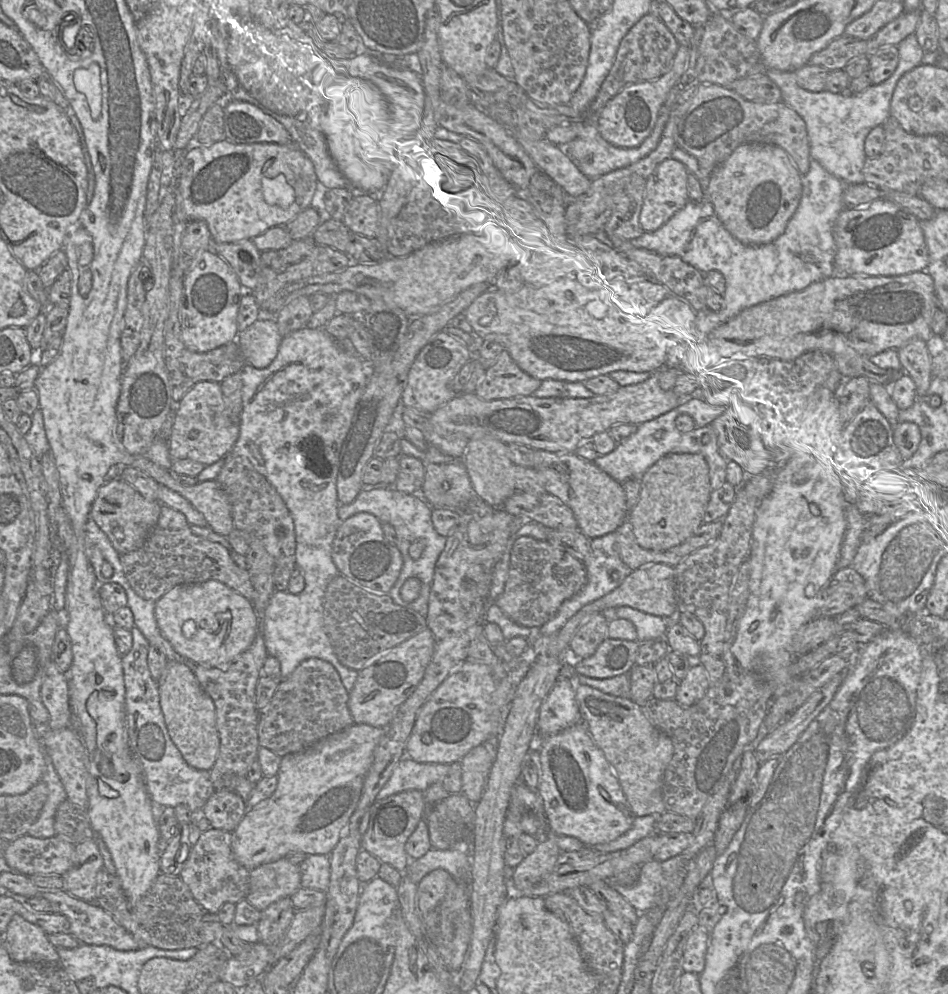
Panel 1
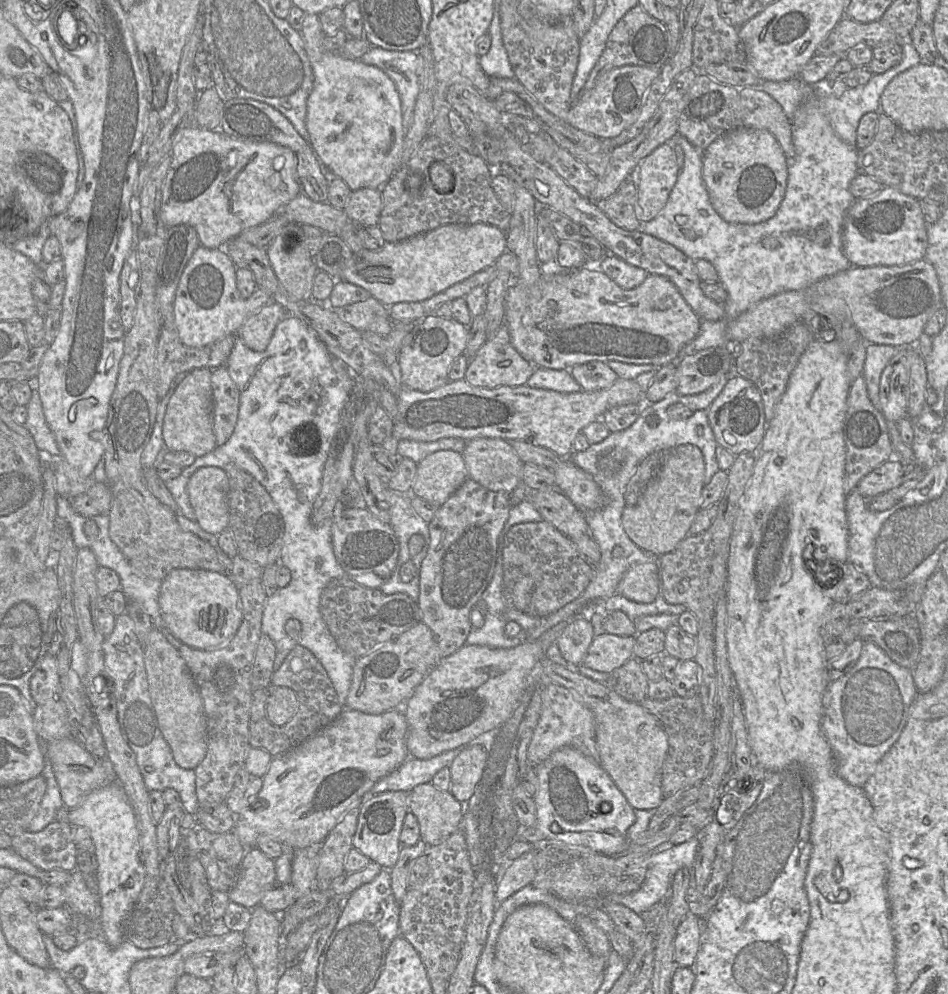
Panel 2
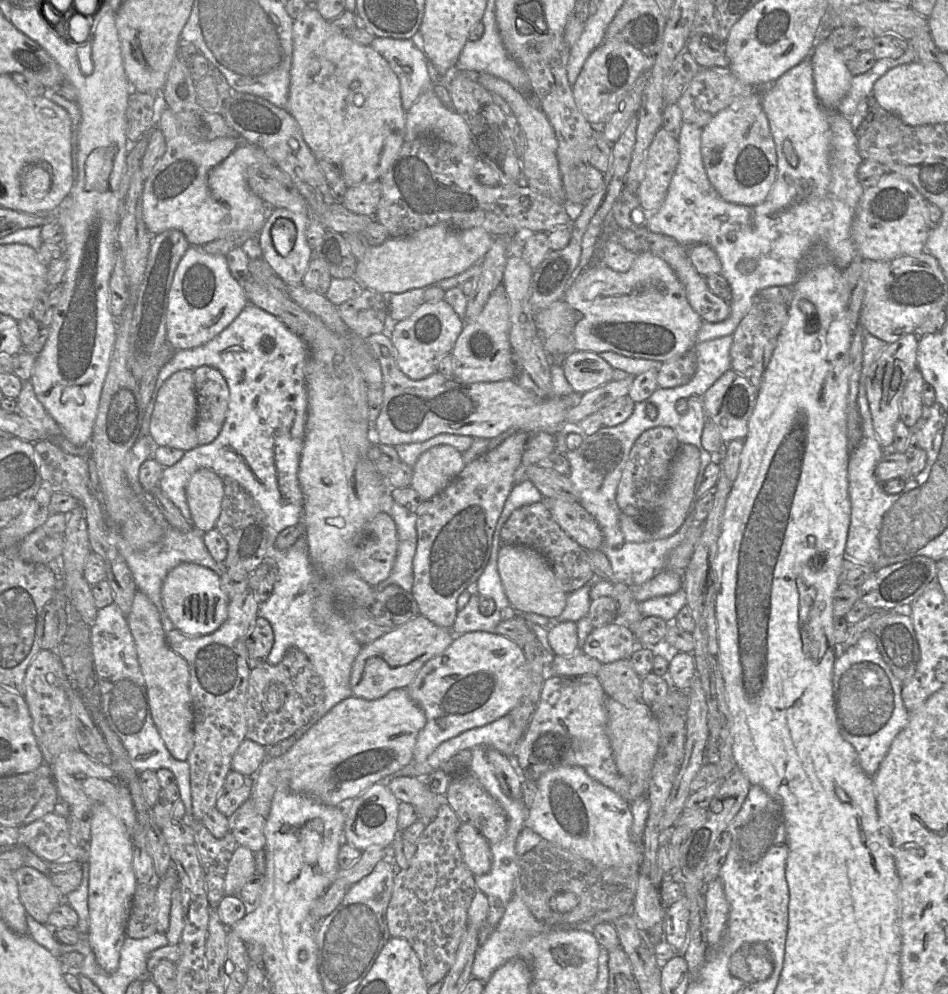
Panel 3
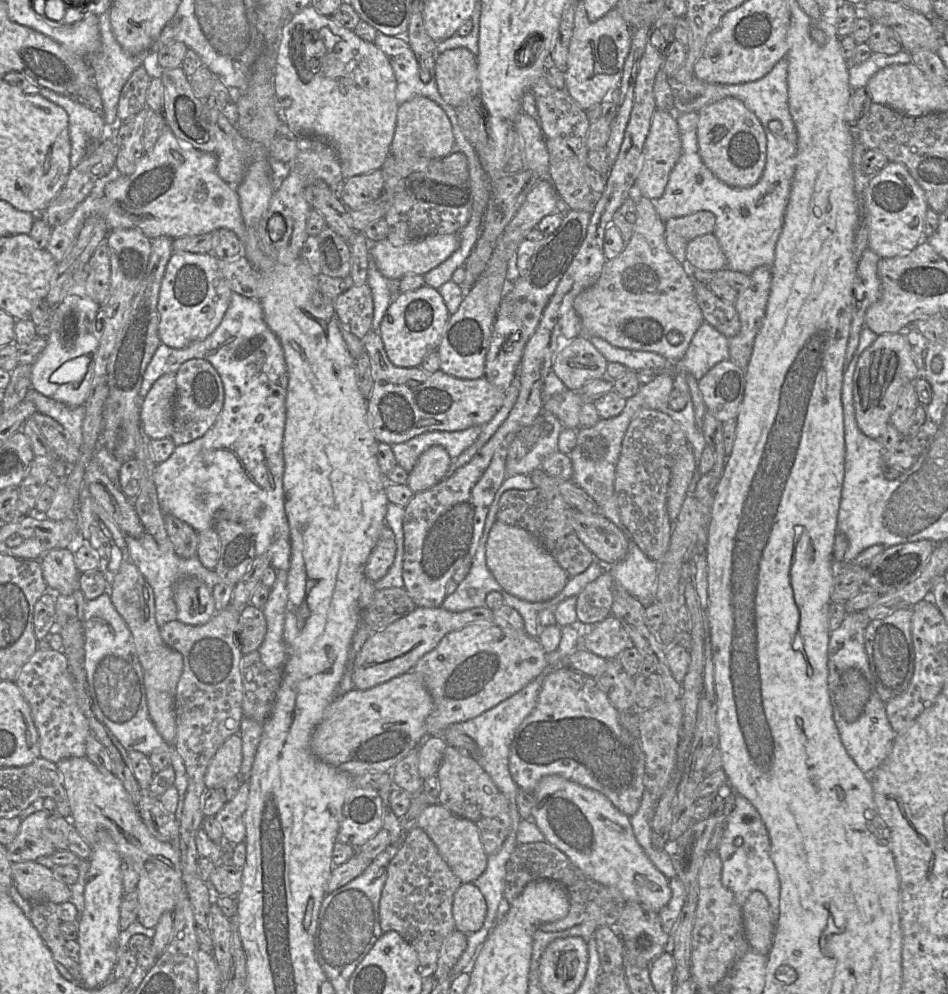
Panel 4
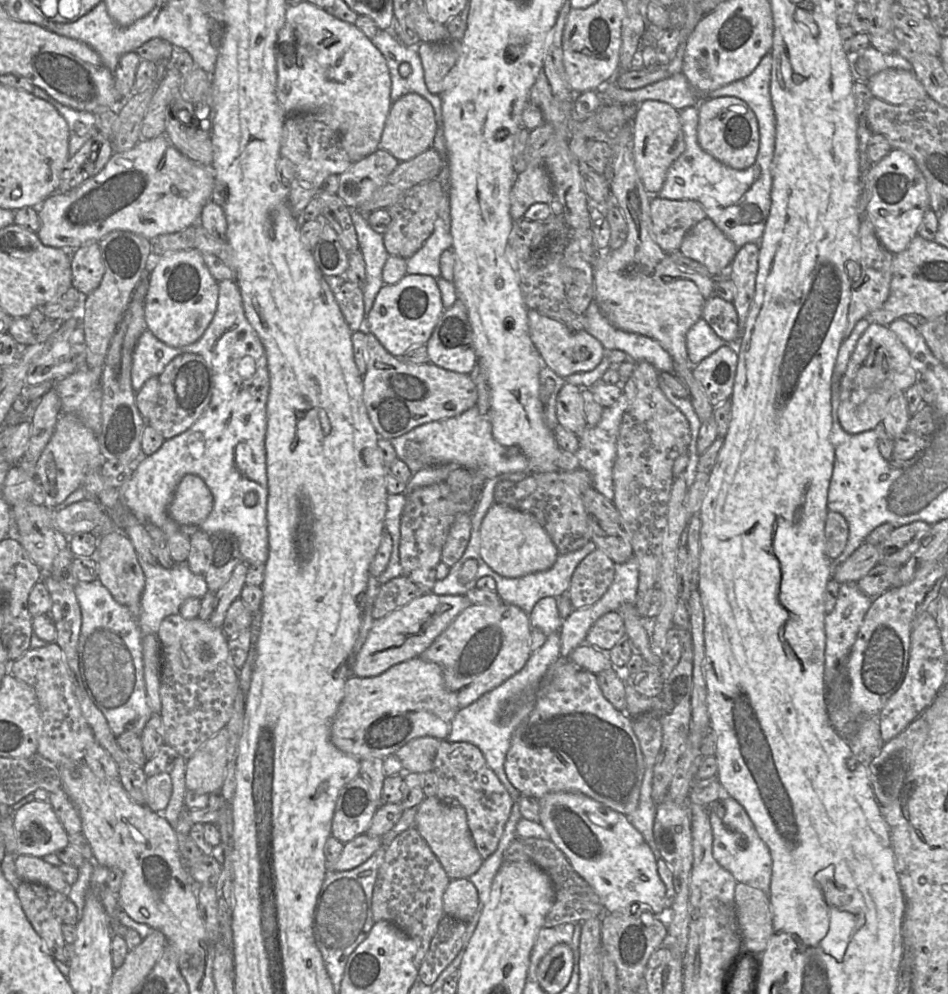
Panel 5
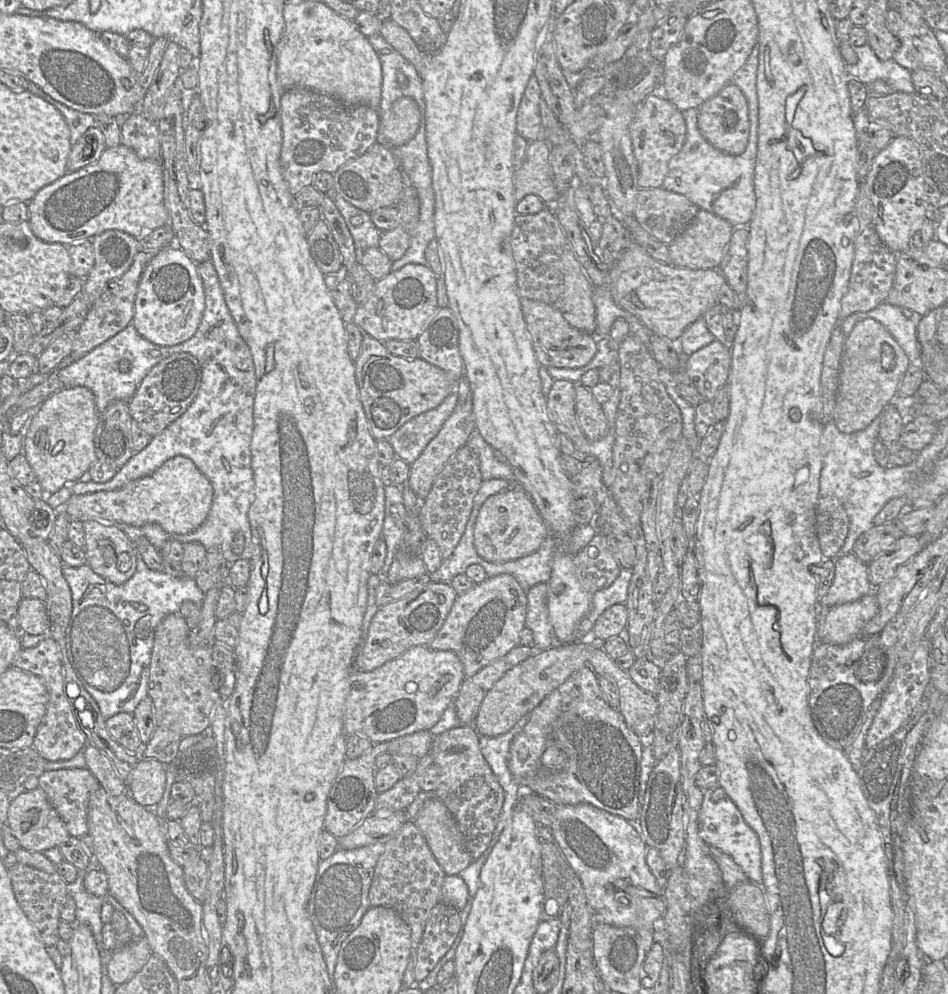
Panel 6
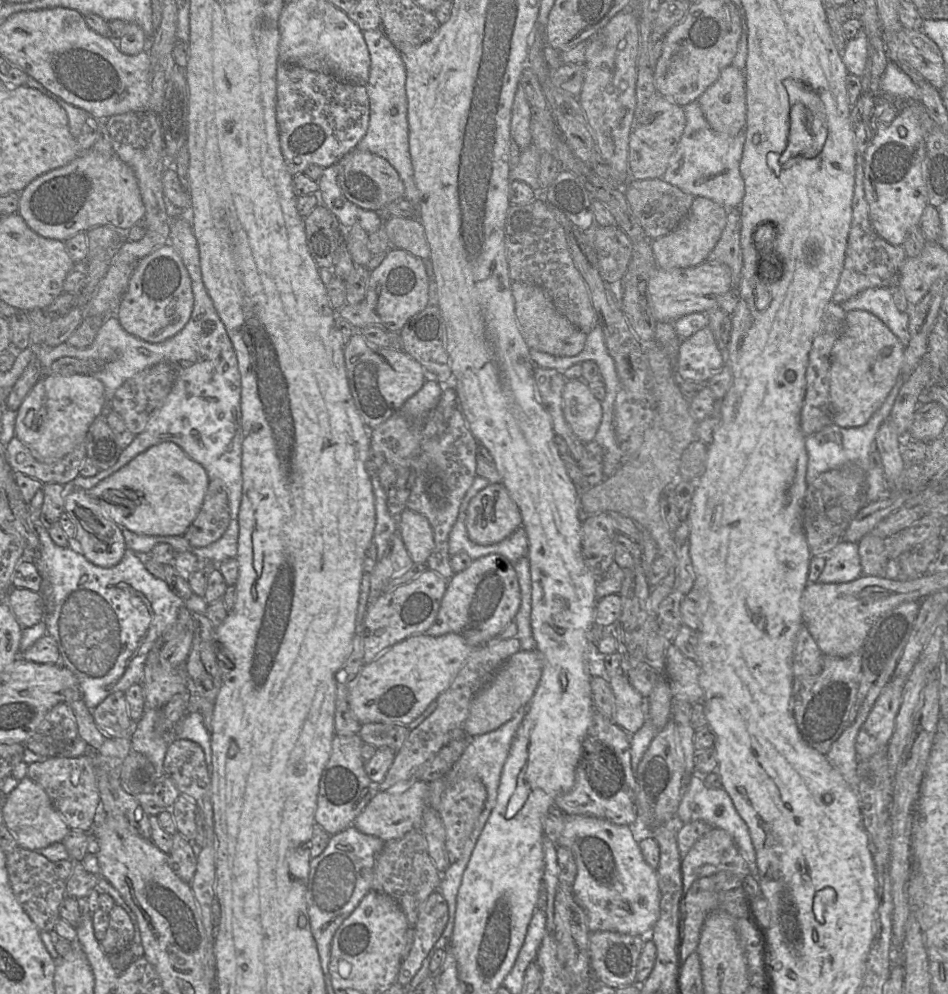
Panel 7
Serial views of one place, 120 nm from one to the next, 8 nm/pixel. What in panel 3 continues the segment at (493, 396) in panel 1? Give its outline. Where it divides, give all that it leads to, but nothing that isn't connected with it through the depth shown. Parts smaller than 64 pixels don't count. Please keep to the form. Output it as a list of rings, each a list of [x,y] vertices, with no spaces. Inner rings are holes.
[[[501,286],[473,322],[465,322],[453,350],[453,377],[463,383],[516,380],[518,367],[509,340],[509,302]]]

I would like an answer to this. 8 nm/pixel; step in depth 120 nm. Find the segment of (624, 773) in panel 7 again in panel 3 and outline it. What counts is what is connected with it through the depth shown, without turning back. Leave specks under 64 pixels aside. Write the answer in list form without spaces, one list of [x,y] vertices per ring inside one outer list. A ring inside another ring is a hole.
[[[596,676],[547,677],[530,723],[518,743],[514,758],[510,758],[512,766],[520,770],[523,777],[534,781],[555,768],[578,766],[627,803],[638,800],[630,793],[631,782],[616,767],[607,734],[606,701],[607,695]]]

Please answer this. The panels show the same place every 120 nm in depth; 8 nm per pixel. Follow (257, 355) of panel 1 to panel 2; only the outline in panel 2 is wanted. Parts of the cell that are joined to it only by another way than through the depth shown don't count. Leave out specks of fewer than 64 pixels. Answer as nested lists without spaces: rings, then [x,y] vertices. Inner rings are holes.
[[[270,302],[248,317],[236,336],[251,350],[263,352],[267,349],[278,323],[289,316],[293,315],[283,306]]]

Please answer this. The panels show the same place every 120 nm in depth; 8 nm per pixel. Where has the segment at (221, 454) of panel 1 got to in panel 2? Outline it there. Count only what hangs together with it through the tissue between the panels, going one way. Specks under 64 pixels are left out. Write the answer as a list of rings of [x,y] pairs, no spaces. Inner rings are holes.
[[[206,368],[192,370],[176,386],[164,417],[165,450],[187,451],[199,457],[212,452],[218,446],[213,432],[211,371]]]

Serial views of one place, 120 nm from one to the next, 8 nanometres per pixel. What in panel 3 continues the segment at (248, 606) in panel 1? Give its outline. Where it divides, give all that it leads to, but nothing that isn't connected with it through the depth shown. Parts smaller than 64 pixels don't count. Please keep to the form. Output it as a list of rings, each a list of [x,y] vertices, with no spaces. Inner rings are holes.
[[[181,563],[165,577],[161,597],[164,610],[175,629],[187,636],[202,636],[216,631],[227,618],[230,599],[220,587],[220,576],[193,563]]]

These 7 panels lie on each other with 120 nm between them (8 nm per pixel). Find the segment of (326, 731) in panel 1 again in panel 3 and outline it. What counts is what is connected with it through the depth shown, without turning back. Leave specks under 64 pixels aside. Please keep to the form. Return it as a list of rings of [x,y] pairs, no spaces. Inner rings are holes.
[[[290,647],[284,654],[282,660],[276,665],[271,665],[267,661],[260,662],[250,670],[248,677],[245,703],[246,738],[268,748],[293,735],[302,735],[312,724],[324,715],[324,694],[323,682],[313,664],[307,655],[296,647]],[[271,684],[281,684],[285,687],[286,700],[278,711],[265,712],[262,707],[262,701],[265,690]]]

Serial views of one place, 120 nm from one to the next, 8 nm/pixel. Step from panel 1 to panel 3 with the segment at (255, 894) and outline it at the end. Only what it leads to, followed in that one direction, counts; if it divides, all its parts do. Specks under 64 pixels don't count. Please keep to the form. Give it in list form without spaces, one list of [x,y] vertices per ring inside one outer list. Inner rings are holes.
[[[238,845],[224,875],[224,894],[237,895],[255,870],[254,852],[247,847]]]

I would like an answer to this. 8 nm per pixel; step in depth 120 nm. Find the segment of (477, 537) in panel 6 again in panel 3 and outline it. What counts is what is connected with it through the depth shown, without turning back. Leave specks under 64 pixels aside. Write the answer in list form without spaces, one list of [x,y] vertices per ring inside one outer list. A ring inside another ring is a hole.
[[[502,545],[497,566],[504,592],[515,611],[547,618],[556,618],[562,613],[567,594],[559,586],[550,563],[540,553],[528,547]]]

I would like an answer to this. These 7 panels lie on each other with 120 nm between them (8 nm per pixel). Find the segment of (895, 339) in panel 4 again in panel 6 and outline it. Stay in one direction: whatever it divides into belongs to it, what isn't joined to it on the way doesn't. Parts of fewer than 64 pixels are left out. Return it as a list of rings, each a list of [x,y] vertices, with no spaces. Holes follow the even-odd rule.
[[[865,318],[857,322],[844,339],[832,416],[832,421],[838,430],[851,434],[865,429],[891,404],[909,366],[906,353],[881,323],[873,318]]]

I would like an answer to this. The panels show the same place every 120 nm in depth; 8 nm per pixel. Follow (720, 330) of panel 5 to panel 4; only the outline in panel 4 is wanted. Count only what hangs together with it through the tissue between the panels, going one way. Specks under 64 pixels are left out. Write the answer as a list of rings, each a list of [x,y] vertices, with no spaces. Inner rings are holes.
[[[696,281],[695,295],[705,322],[728,339],[739,332],[740,321],[734,303],[721,300],[710,291],[707,284]]]

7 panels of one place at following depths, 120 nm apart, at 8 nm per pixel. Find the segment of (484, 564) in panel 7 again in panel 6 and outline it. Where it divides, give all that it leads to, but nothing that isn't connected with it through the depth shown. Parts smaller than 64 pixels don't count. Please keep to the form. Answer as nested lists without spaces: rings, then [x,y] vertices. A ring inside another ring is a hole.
[[[512,575],[487,577],[457,596],[445,622],[427,646],[455,653],[463,666],[465,678],[471,677],[519,645],[526,613],[526,592]]]

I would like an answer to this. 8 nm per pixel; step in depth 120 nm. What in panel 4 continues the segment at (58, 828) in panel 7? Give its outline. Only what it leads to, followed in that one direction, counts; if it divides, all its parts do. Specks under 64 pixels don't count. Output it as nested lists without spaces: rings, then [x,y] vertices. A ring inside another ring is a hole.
[[[43,809],[21,820],[16,837],[6,847],[7,857],[12,863],[36,861],[38,857],[50,856],[56,851],[48,827],[50,814]]]

